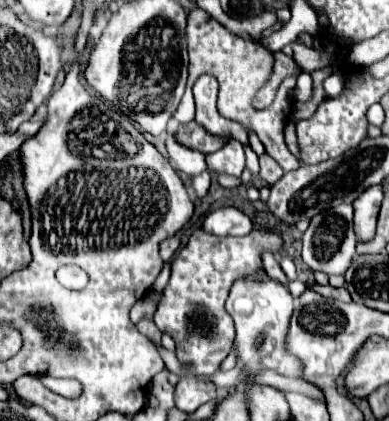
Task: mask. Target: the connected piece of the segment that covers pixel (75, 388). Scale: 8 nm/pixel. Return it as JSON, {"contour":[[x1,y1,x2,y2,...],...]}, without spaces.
{"contour":[[42,375,40,379,50,391,54,391,62,397,78,397,82,393,82,383,78,383,76,379,54,379,48,375]]}

